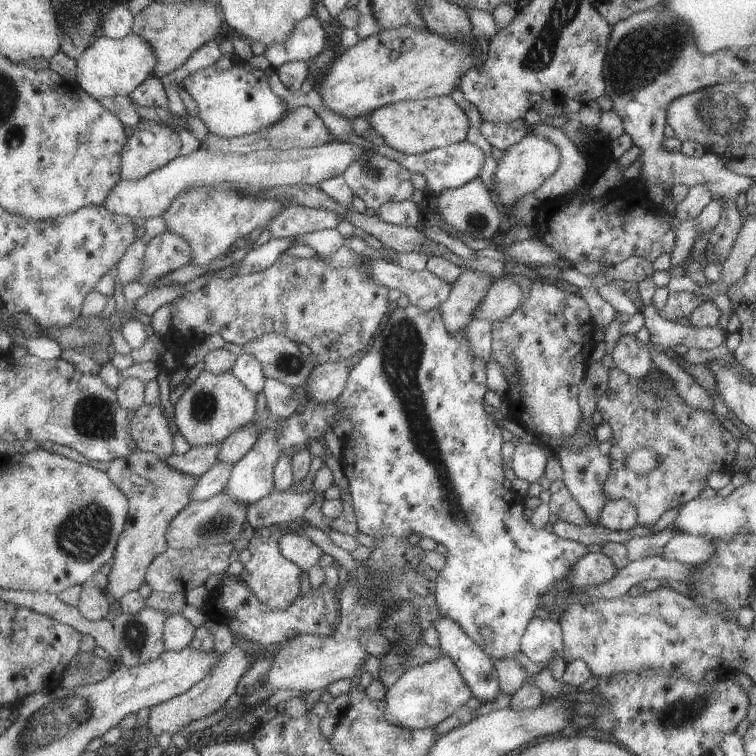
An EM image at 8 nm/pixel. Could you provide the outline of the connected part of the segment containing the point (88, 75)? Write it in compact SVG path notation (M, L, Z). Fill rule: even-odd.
M133 33L120 39L100 36L76 60L75 84L95 100L104 96L129 96L138 84L153 74L155 66L155 52L140 36Z

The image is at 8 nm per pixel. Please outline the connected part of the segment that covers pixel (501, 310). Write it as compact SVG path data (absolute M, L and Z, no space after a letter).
M511 275L499 276L475 308L473 318L490 323L507 318L522 303L523 297L521 288Z

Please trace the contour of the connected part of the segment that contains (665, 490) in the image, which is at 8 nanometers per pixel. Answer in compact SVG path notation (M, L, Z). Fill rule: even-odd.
M616 367L608 370L608 383L607 383L607 390L605 394L599 396L596 402L596 410L599 412L602 418L603 423L607 423L609 428L612 430L612 437L610 440L610 449L608 453L608 459L610 460L610 468L609 468L609 476L604 484L603 494L606 500L611 499L625 499L628 500L635 508L636 508L636 524L643 525L643 526L651 526L655 523L655 521L665 512L665 510L673 508L674 506L680 506L689 502L691 499L694 499L698 496L699 492L703 490L705 487L705 475L709 474L713 471L723 471L726 473L733 473L732 462L734 461L735 456L735 448L737 448L737 444L735 444L735 440L731 438L731 434L729 431L725 430L725 428L721 428L721 424L719 424L719 420L715 418L713 413L709 411L700 411L694 410L692 407L687 406L685 402L679 397L673 387L672 380L663 372L656 372L656 375L663 375L664 382L658 387L657 391L651 391L644 386L644 380L646 379L646 374L641 379L631 378L628 377L627 374L621 372ZM645 447L655 451L657 455L658 461L655 465L655 468L645 474L639 474L636 472L627 469L623 462L625 462L625 457L630 453L633 452L636 448Z

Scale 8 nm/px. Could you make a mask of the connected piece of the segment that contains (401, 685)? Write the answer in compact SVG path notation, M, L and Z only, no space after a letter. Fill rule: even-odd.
M443 654L403 671L395 684L385 689L385 720L392 725L411 730L435 727L438 722L473 698L471 688L467 686L454 661Z

